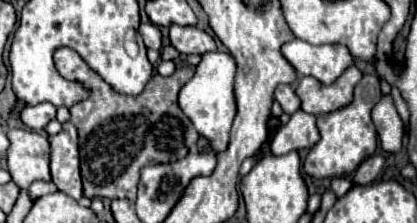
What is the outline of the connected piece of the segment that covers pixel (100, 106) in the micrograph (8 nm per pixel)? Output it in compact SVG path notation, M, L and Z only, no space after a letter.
M61 47L55 51L55 67L63 77L81 81L91 91L89 99L69 109L71 123L79 131L79 157L85 197L127 197L129 201L135 201L139 173L145 163L179 161L189 153L189 149L199 139L199 133L177 105L179 89L193 75L191 67L181 67L169 77L153 75L145 91L135 97L113 91L81 59L81 55L69 47Z

